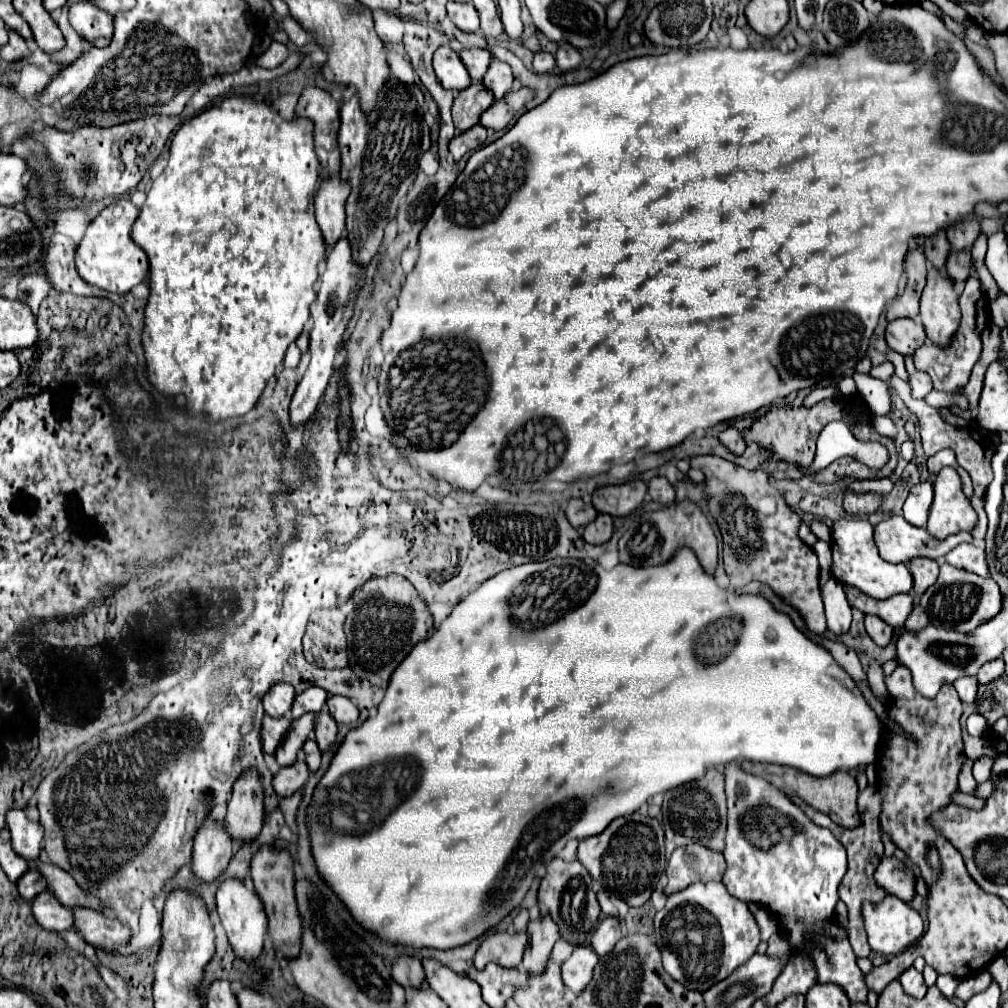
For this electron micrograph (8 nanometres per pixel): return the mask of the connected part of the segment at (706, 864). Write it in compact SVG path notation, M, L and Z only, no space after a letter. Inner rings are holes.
M675 849L667 863L669 883L665 887L665 895L685 889L695 881L721 881L725 871L725 859L721 853L713 853L709 849L701 849L699 853L691 853L689 849Z

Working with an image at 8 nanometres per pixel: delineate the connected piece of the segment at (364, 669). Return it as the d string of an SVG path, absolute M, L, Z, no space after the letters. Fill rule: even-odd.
M401 575L367 581L361 589L355 591L353 603L355 609L347 615L345 621L349 665L359 679L367 679L371 685L387 687L397 665L433 629L433 617L425 601L417 595L415 587Z

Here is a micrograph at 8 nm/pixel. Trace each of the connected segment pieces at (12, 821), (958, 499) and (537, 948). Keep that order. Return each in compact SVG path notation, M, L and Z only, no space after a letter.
M11 809L7 813L7 827L11 831L13 849L29 863L37 861L45 831L43 825L39 821L31 821L23 809Z
M943 467L937 473L933 489L935 499L929 509L927 531L939 541L959 531L971 533L977 525L977 513L961 491L961 479L957 471L951 467Z
M543 915L539 921L529 921L527 927L529 945L523 955L523 967L531 973L541 973L545 969L545 963L549 959L549 953L559 939L557 925L551 921L551 917Z

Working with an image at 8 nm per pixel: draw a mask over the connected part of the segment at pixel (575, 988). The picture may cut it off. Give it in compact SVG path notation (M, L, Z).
M577 945L573 949L571 957L561 967L563 983L575 995L579 995L583 991L583 987L587 987L587 983L591 981L593 967L597 965L597 961L599 961L599 957L597 957L597 953L589 945Z

